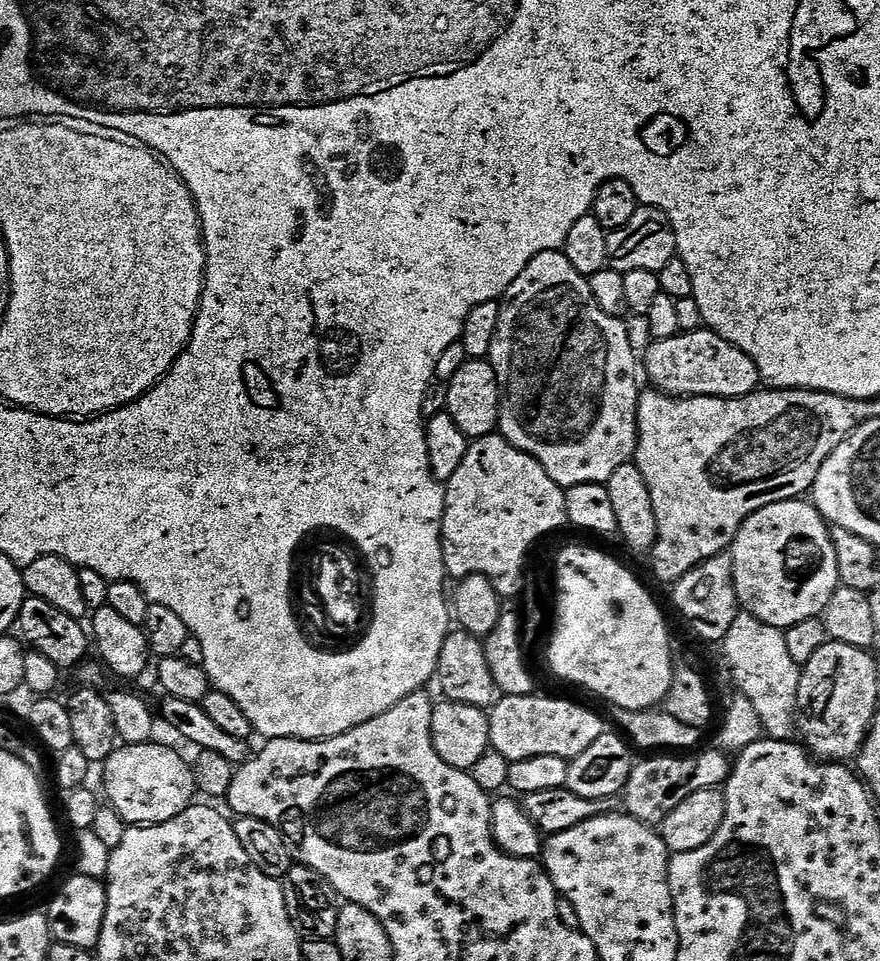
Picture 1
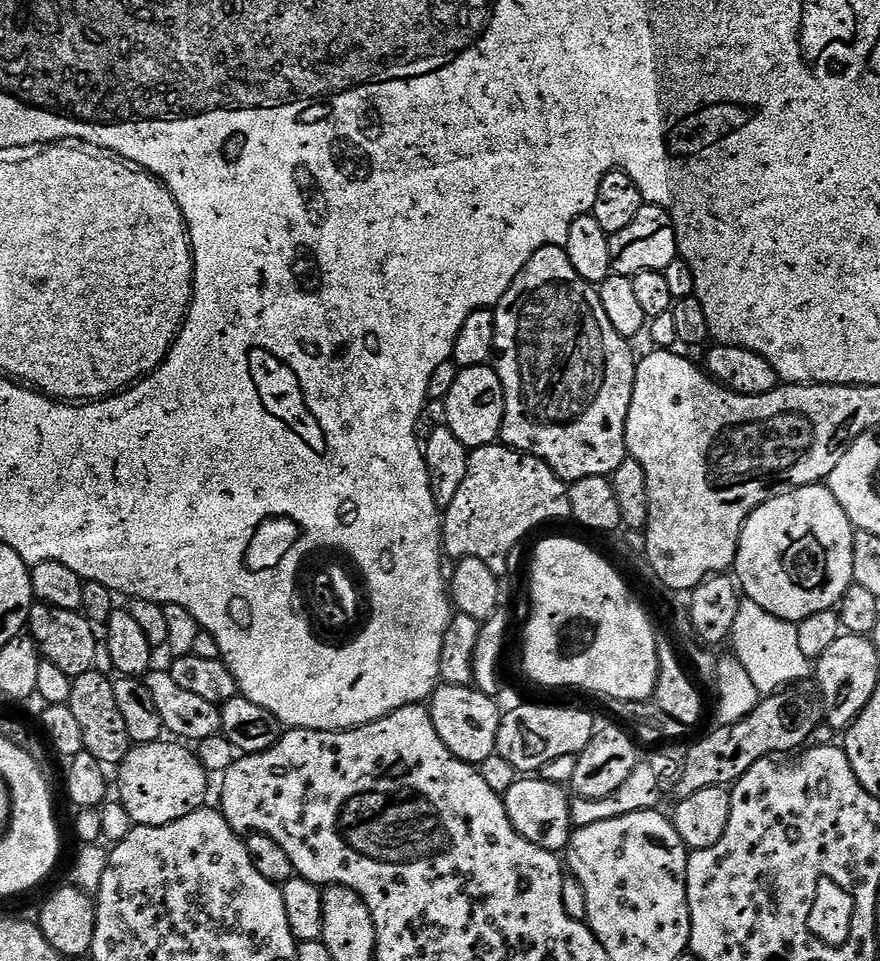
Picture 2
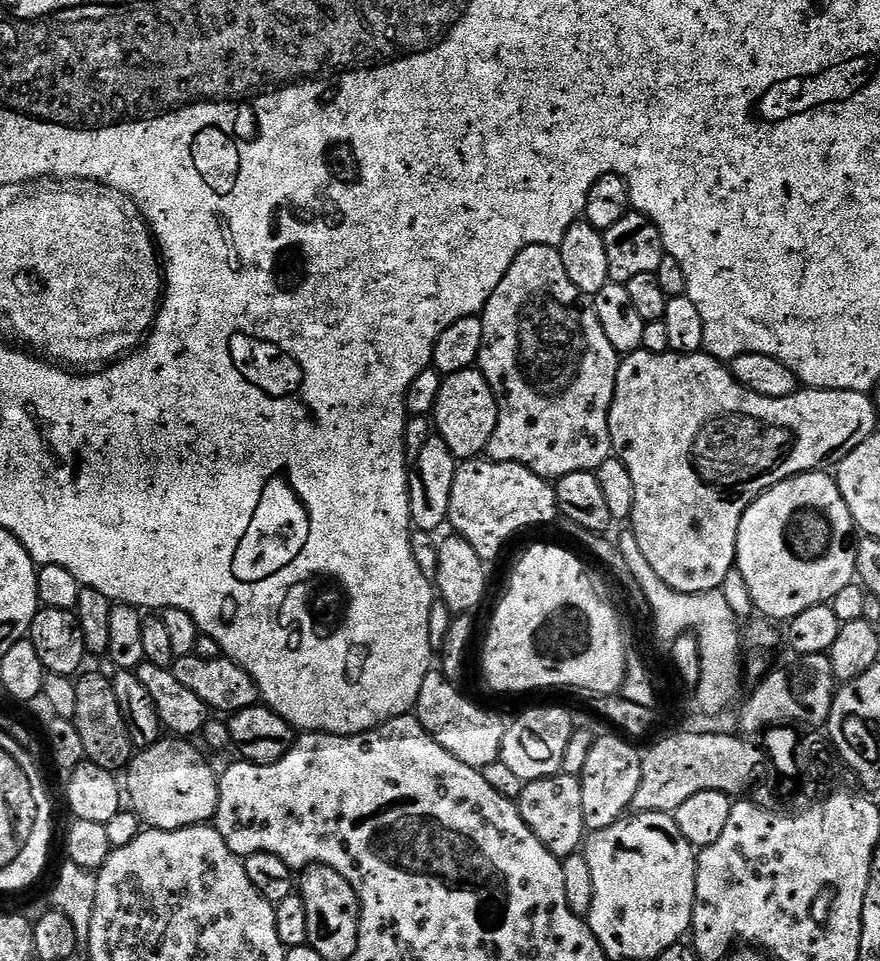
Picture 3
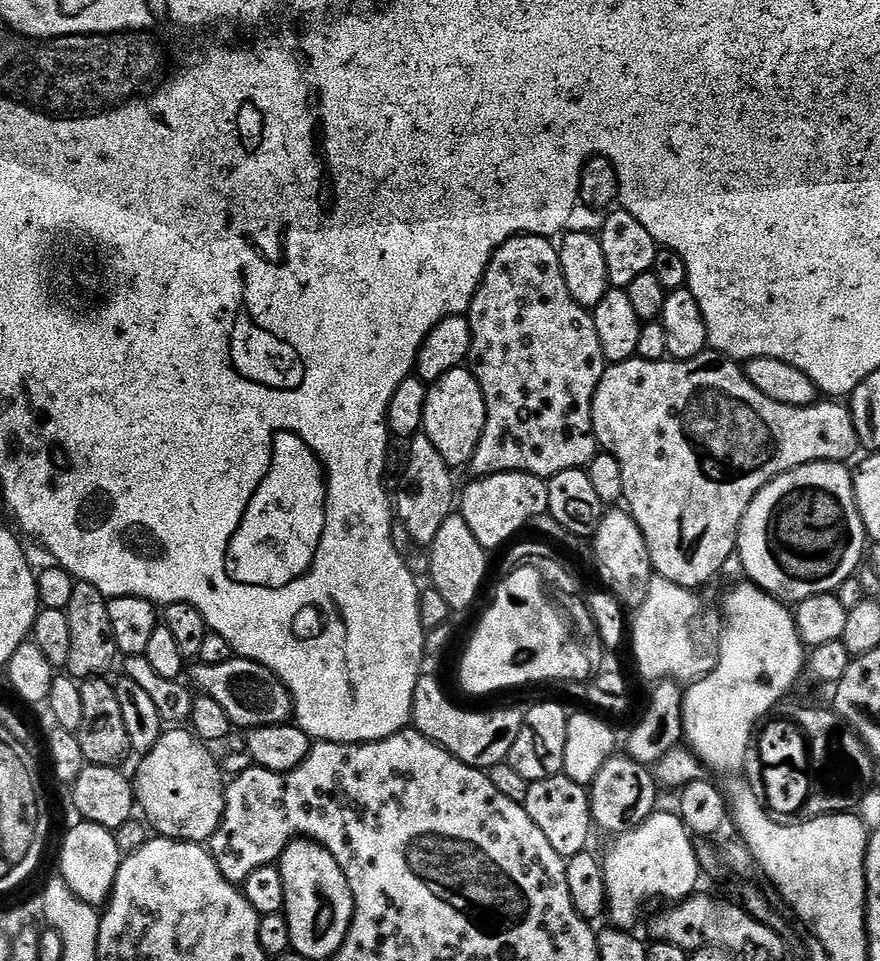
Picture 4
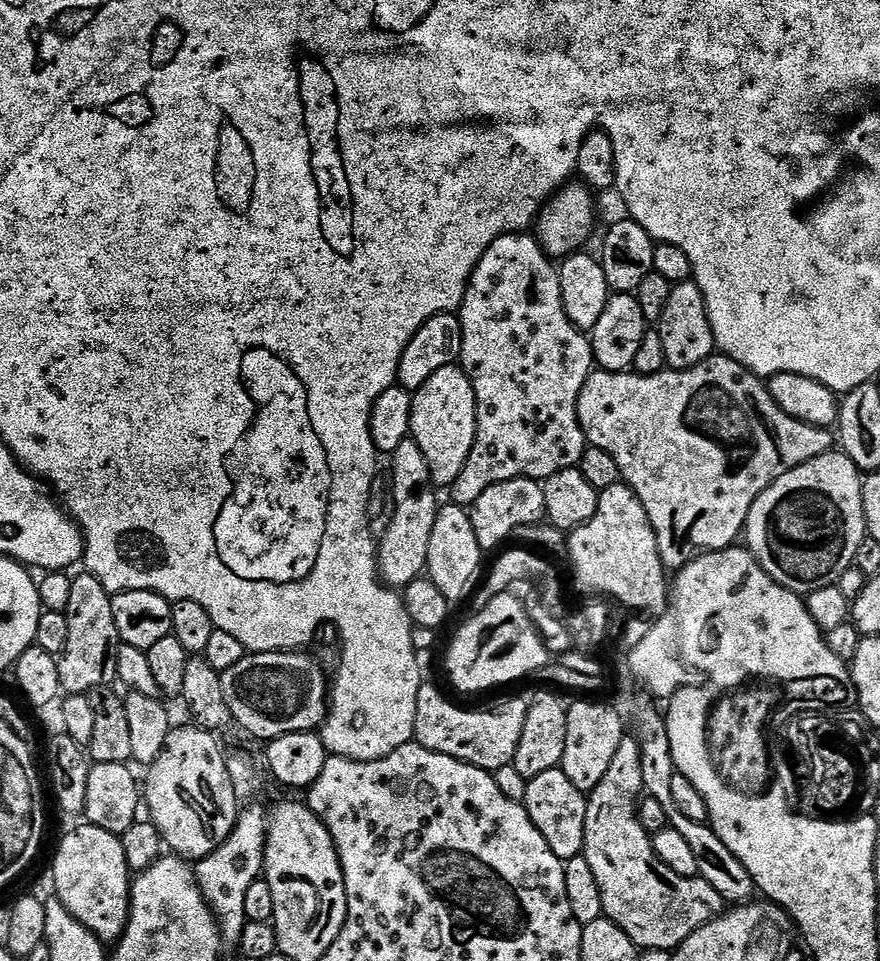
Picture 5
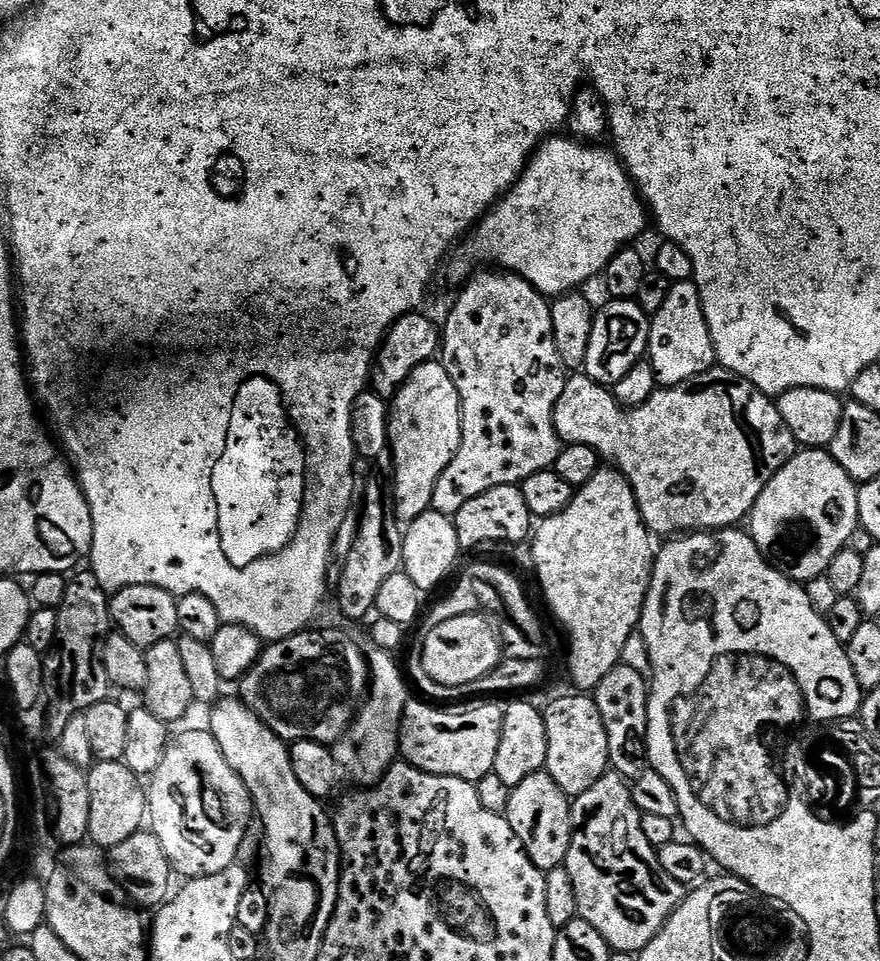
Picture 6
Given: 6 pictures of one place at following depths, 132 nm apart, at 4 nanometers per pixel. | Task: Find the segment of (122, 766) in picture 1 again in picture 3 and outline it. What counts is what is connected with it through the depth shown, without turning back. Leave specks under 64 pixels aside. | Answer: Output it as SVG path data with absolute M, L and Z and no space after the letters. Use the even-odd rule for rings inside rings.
M161 738L133 755L126 769L126 796L132 799L131 811L137 812L149 829L182 830L215 817L220 797L218 772L192 744L184 738Z

